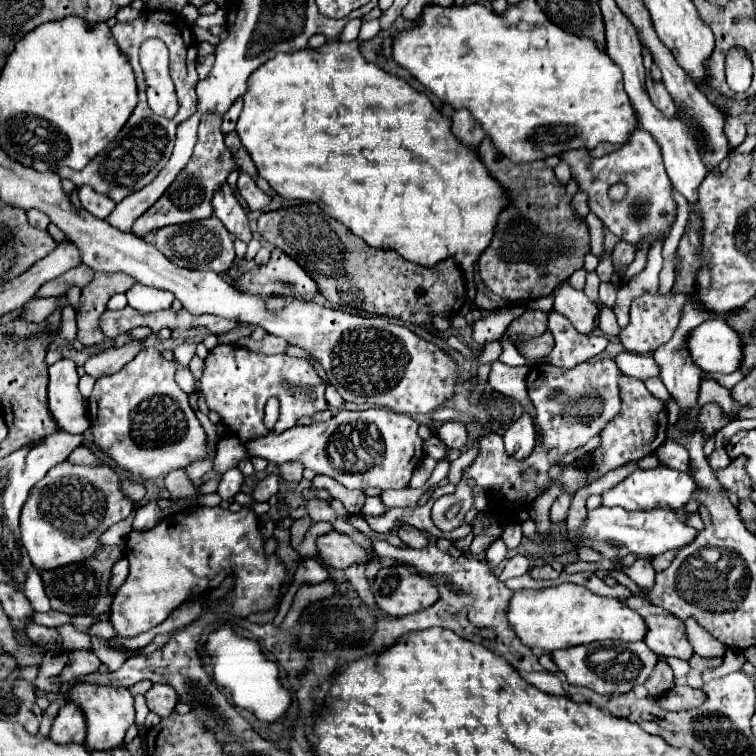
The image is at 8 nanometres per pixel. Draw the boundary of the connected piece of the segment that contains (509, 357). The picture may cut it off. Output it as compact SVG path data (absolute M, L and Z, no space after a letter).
M507 340L500 342L503 351L499 357L500 362L506 362L506 366L530 366L530 362L526 360L518 351L518 349Z

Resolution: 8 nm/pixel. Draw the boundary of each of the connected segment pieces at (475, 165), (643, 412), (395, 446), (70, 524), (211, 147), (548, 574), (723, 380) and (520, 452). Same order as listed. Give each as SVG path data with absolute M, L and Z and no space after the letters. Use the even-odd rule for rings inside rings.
M326 42L324 46L312 50L300 50L300 52L290 52L290 54L276 54L272 60L262 64L248 80L248 92L244 94L244 110L238 118L236 132L250 152L258 174L266 178L270 188L280 194L282 198L290 200L306 200L306 202L316 202L320 208L340 220L344 226L348 226L356 236L360 236L368 246L374 248L384 248L384 250L396 250L400 256L404 256L410 262L416 262L420 266L436 266L444 258L454 258L456 264L462 268L467 283L467 298L471 301L476 296L476 286L474 283L474 265L478 262L480 254L488 248L488 242L492 242L492 234L496 230L496 218L500 218L500 210L508 206L508 194L500 190L496 178L484 170L484 164L480 162L480 156L476 150L464 146L454 134L452 134L452 118L442 116L430 98L418 90L414 90L408 82L404 82L398 76L392 76L378 68L376 64L370 64L364 60L360 54L360 42Z
M622 376L620 378L620 400L622 400L620 414L604 426L604 430L600 432L600 444L588 454L590 470L596 470L598 476L604 476L606 472L610 472L618 466L636 462L636 460L656 452L668 438L666 436L666 430L668 430L666 404L662 404L658 398L654 398L642 380Z
M370 408L364 412L340 410L328 422L312 426L294 426L282 434L268 432L244 444L248 456L260 456L272 464L296 460L304 468L324 474L346 488L406 488L414 468L424 458L418 422L412 416L396 414L388 408Z
M62 462L30 490L20 516L22 544L38 570L84 562L100 548L100 536L112 524L130 516L130 506L130 500L118 488L118 474L108 464L78 466Z
M208 112L208 114L204 114L204 118L200 118L198 142L196 142L190 162L176 176L176 180L168 186L168 190L160 196L160 202L156 202L156 206L152 206L152 210L144 212L136 220L136 224L132 228L136 236L144 236L150 230L156 230L156 228L162 228L168 224L184 224L184 222L204 220L204 218L212 216L212 212L214 212L212 210L212 194L226 182L226 178L232 170L240 170L232 158L232 152L224 144L224 134L220 130L220 124L222 124L220 114Z
M536 566L536 568L532 568L532 572L530 572L530 576L534 578L534 580L550 580L550 578L558 578L558 572L552 568L552 566Z
M740 371L733 372L732 374L705 373L703 380L714 380L730 390L745 376L746 375Z
M524 414L516 424L508 428L504 436L504 446L506 446L506 452L512 454L512 458L516 460L524 460L528 458L528 454L532 454L536 446L536 436L534 436L532 418L528 414Z

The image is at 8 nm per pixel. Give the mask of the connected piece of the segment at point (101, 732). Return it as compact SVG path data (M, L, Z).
M80 684L74 686L68 692L68 702L76 702L86 716L88 724L88 736L86 746L92 750L112 750L124 742L126 730L134 722L134 698L128 688L112 688L112 686L92 686L92 684Z

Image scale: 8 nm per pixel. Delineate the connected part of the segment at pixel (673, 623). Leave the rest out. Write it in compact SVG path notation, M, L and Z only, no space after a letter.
M630 596L624 600L632 610L636 610L648 624L648 634L644 642L648 648L660 656L676 656L680 660L690 660L694 654L692 644L686 636L686 626L674 614L668 614L660 606L652 606L644 598Z

